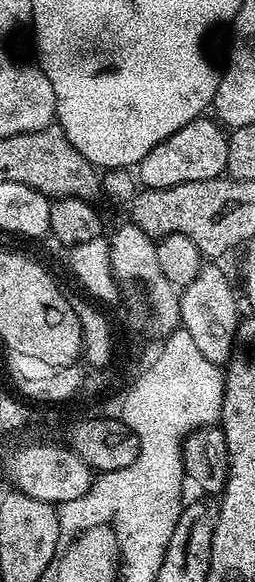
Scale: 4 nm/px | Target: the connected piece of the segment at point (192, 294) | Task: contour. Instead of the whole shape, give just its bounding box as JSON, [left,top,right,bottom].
[180,263,236,366]

